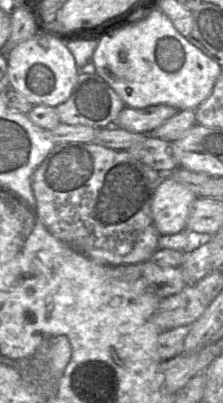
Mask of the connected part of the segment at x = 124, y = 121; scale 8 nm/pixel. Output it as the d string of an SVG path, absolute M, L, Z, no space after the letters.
M155 105L147 108L126 106L120 112L114 126L133 133L151 134L176 113L178 110L168 105Z

